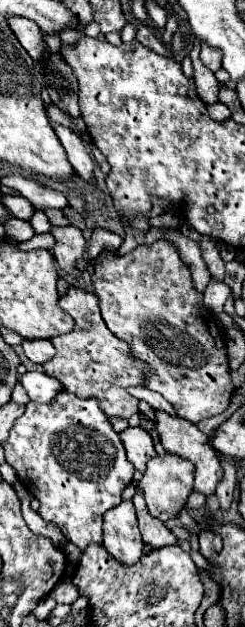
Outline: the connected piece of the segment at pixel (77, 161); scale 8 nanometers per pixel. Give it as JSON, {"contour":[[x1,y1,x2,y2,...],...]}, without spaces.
{"contour":[[56,123,52,125,52,129,54,129,54,133,58,135,62,147,66,149,68,161,72,163,74,171,76,171,84,181,92,183,92,181,94,181,94,175,92,175,92,171,94,171,94,159,92,159,90,151,86,149,88,145,84,143,84,139,82,139,80,135,76,135,74,131,70,131,70,129,62,127,62,125,56,125]]}

